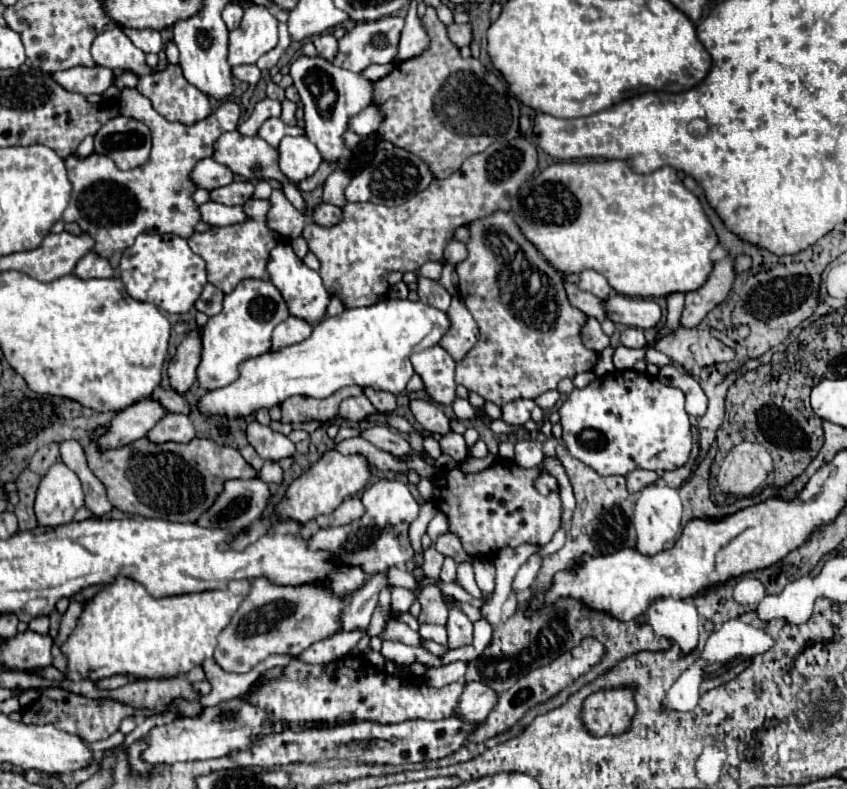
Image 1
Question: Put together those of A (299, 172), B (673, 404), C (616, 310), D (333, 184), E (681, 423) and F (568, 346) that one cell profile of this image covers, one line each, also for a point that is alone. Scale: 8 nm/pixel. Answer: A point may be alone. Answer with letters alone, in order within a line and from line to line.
A
B E
C
D
F

